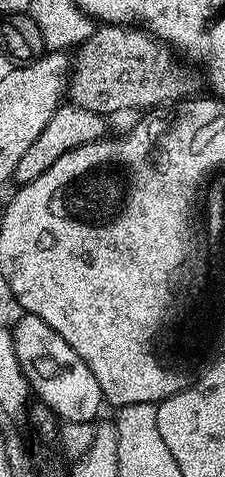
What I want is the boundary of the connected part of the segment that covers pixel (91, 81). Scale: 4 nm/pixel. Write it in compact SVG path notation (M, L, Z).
M132 24L101 25L85 42L80 43L75 54L66 98L71 105L81 106L90 112L98 112L105 116L120 114L123 110L147 112L153 108L163 107L165 104L175 104L197 93L196 74L188 67L191 65L181 60L177 51L173 50L167 42L161 42L147 30Z

